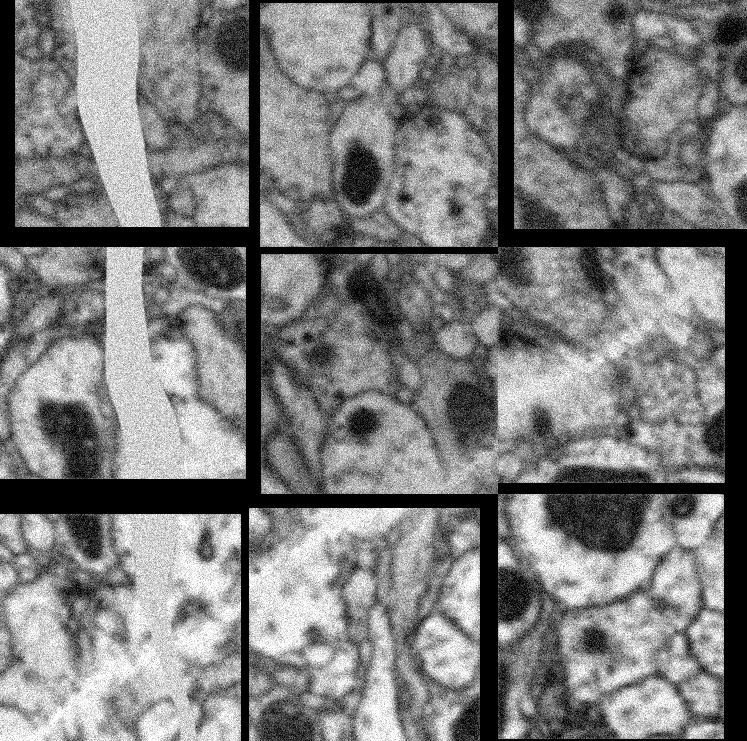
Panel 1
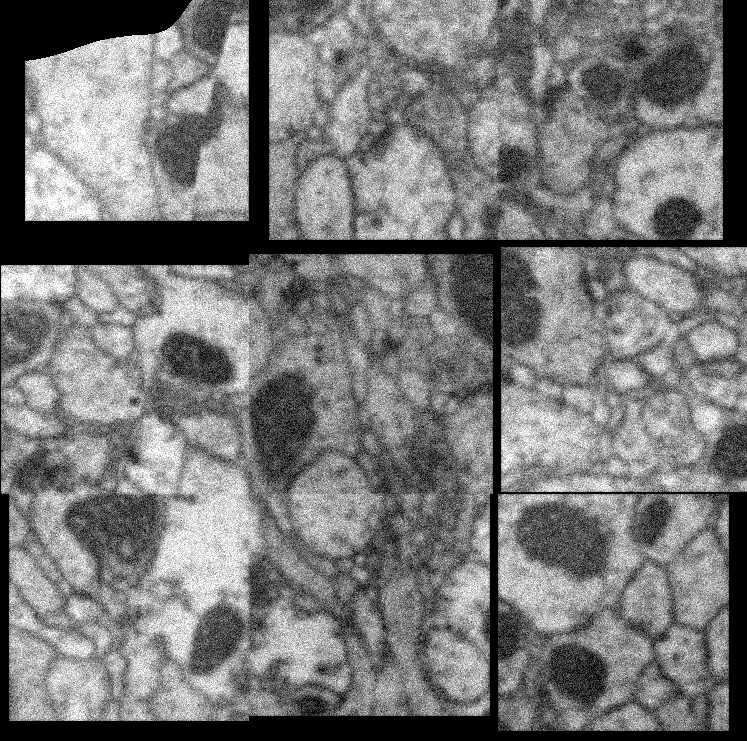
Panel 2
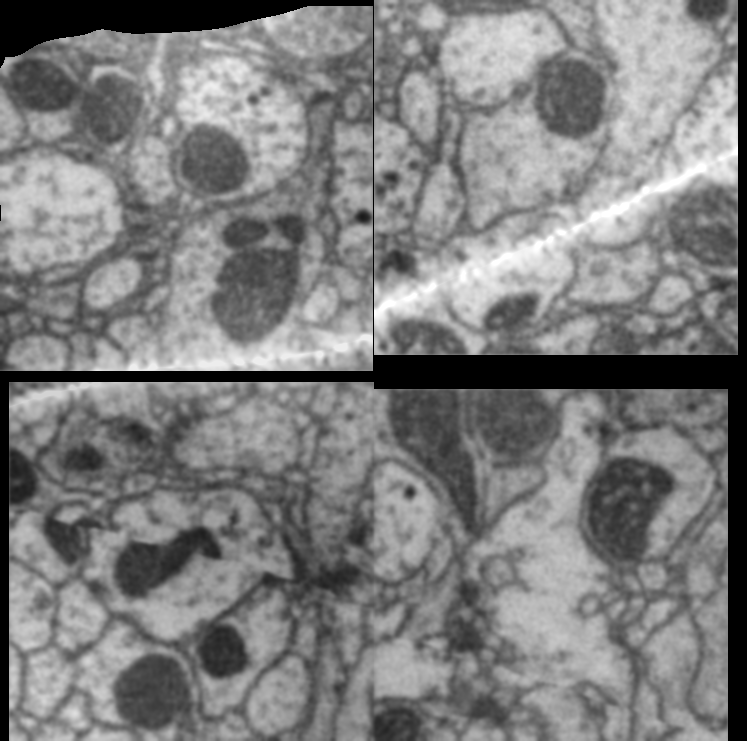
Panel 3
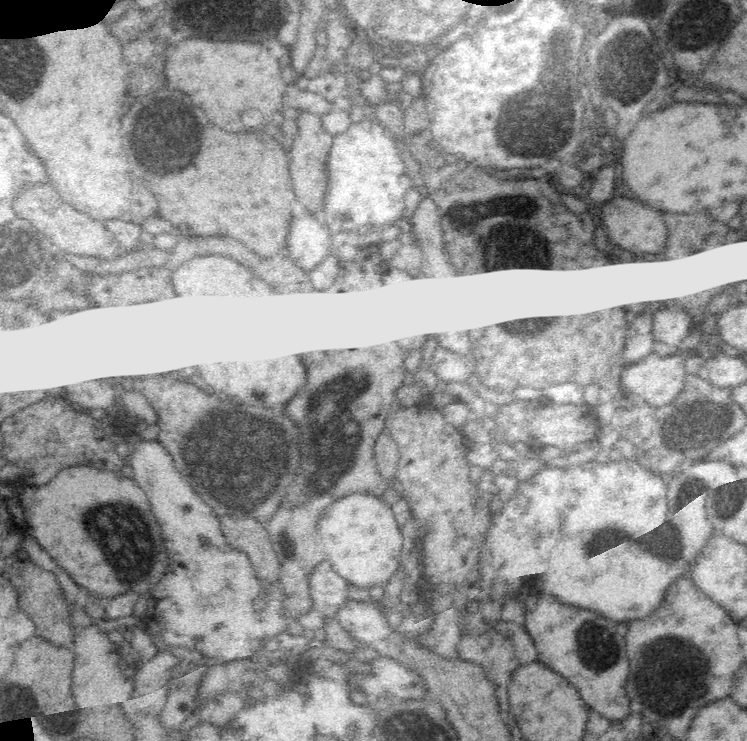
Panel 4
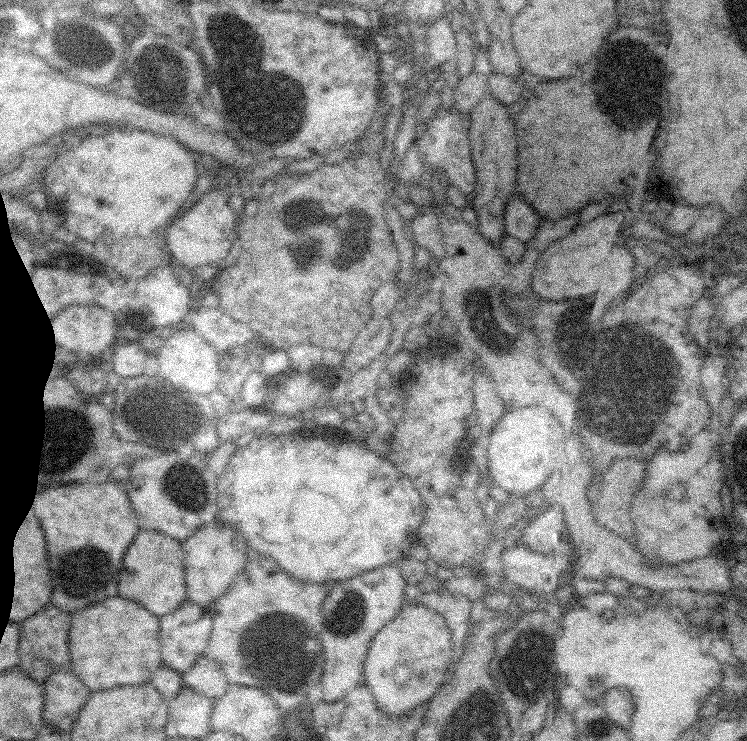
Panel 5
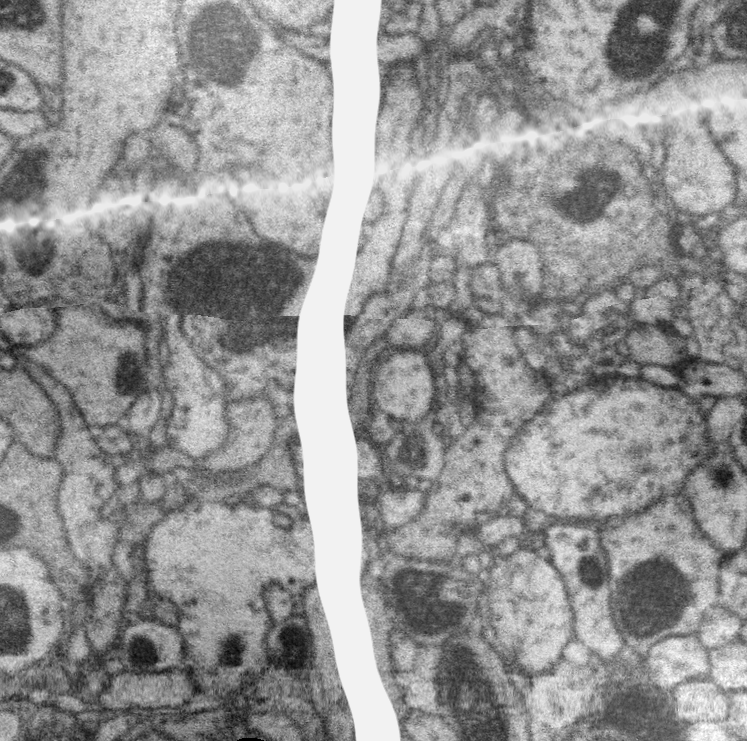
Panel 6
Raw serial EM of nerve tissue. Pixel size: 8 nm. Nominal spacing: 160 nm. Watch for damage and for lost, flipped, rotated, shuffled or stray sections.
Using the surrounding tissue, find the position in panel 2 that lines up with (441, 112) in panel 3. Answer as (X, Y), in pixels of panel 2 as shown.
(320, 143)

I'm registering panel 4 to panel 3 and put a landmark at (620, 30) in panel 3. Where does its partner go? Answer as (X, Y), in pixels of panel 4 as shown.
(101, 75)

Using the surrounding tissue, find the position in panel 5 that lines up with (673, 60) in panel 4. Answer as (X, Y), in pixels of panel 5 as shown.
(122, 82)

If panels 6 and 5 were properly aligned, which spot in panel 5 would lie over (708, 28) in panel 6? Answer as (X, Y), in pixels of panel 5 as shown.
(192, 72)

